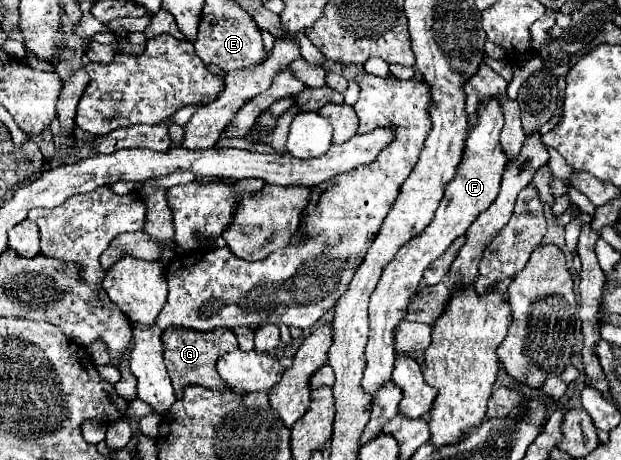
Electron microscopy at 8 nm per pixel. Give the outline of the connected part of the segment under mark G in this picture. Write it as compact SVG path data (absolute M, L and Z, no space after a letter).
M168 328L162 336L164 340L164 364L170 374L176 398L182 396L186 384L200 384L210 390L226 390L226 384L216 372L216 360L238 348L236 334L228 328L216 328L210 332L196 332L188 328Z

